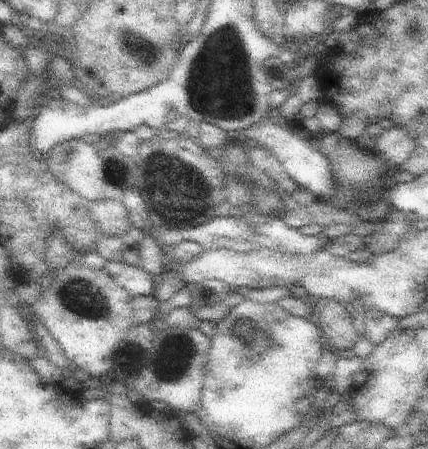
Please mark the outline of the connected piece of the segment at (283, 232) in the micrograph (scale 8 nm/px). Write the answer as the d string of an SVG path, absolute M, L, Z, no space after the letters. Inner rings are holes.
M216 217L209 222L185 229L167 229L167 227L155 227L149 231L149 235L162 249L177 246L183 241L195 241L203 249L231 249L239 252L255 252L260 250L275 250L281 252L310 255L325 250L332 240L327 235L307 236L297 229L289 228L282 218L273 219L268 223L249 223L249 221L239 221L239 218Z

